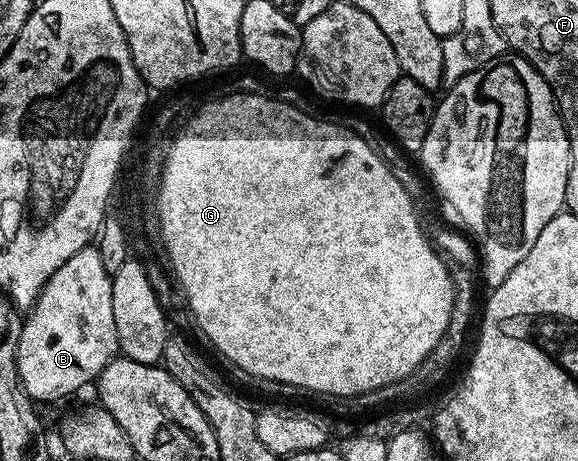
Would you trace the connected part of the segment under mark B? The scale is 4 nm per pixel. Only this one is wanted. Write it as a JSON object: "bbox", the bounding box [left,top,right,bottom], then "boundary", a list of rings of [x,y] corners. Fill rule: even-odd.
{"bbox":[16,246,120,402],"boundary":[[[99,246],[83,247],[53,273],[27,315],[20,325],[16,369],[33,402],[56,401],[87,383],[95,384],[102,369],[117,358],[120,342],[114,325],[112,277],[102,265]]]}

